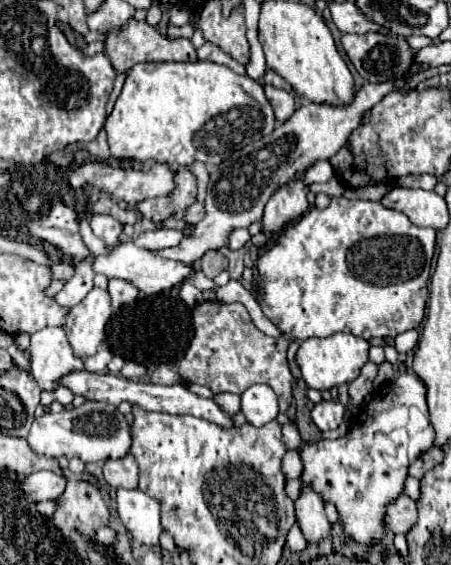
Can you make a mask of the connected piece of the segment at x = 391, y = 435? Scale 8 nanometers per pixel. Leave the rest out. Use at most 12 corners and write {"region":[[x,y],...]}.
{"region":[[401,374],[347,436],[303,444],[301,480],[355,542],[433,446],[425,384]]}

